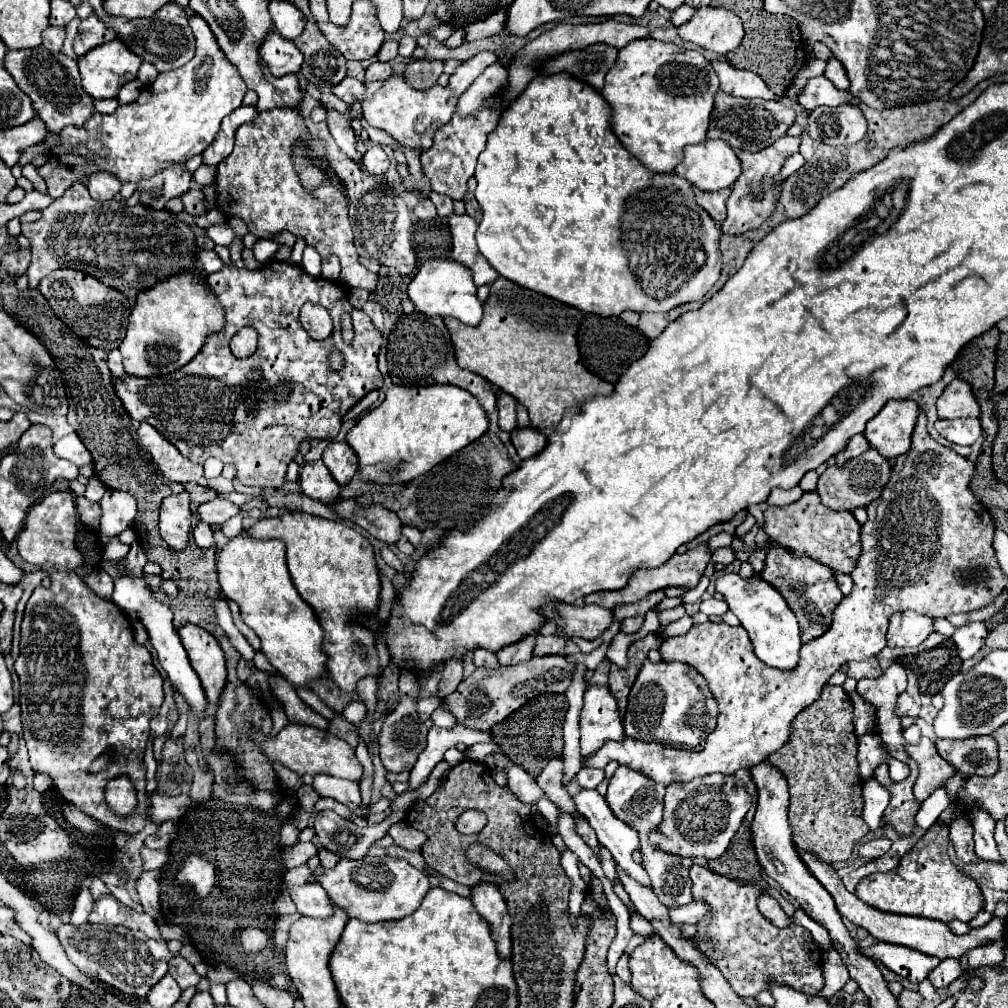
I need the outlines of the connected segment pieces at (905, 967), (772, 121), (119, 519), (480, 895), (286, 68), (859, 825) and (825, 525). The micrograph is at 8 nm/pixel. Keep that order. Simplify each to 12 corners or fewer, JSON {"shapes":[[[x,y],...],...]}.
{"shapes":[[[874,944],[862,954],[920,984],[936,957],[904,946]],[[716,92],[708,138],[764,150],[796,122],[782,102]],[[108,488],[100,500],[100,532],[118,536],[134,524],[136,500]],[[494,884],[472,888],[476,912],[488,922],[502,960],[510,958],[512,918]],[[276,30],[260,44],[260,58],[276,78],[296,74],[302,52]],[[842,686],[768,756],[792,840],[828,864],[870,832]],[[818,492],[768,506],[770,542],[850,574],[860,524]]]}

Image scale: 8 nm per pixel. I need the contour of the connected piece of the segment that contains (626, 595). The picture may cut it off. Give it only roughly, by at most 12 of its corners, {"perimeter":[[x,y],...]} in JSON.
{"perimeter":[[708,544],[638,570],[624,590],[594,592],[584,604],[616,608],[668,586],[696,588]]}

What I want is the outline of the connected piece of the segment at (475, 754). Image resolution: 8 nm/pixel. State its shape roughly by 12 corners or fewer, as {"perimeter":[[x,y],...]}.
{"perimeter":[[474,744],[466,756],[482,762],[484,756],[498,750],[492,744]]}

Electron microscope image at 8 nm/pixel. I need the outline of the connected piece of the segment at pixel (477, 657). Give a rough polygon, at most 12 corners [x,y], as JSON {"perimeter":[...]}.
{"perimeter":[[484,648],[474,652],[474,666],[496,670],[496,654],[484,652]]}

